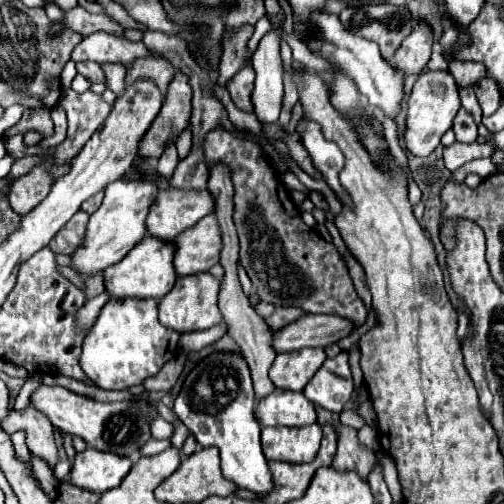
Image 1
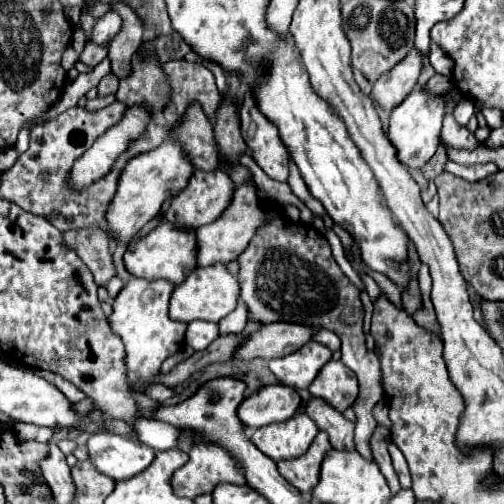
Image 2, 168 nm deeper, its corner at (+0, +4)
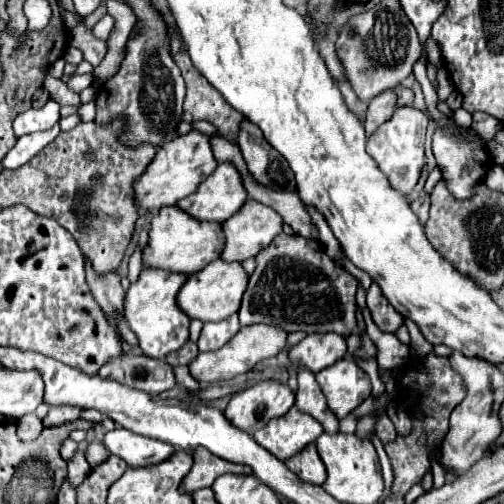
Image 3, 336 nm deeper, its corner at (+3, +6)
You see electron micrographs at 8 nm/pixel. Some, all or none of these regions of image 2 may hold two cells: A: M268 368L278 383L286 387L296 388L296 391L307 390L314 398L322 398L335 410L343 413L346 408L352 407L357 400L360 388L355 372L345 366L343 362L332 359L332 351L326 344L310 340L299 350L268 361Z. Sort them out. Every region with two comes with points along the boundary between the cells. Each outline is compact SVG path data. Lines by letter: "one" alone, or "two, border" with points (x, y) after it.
A: two, border (332, 359), (316, 374), (315, 378), (307, 386), (308, 388)

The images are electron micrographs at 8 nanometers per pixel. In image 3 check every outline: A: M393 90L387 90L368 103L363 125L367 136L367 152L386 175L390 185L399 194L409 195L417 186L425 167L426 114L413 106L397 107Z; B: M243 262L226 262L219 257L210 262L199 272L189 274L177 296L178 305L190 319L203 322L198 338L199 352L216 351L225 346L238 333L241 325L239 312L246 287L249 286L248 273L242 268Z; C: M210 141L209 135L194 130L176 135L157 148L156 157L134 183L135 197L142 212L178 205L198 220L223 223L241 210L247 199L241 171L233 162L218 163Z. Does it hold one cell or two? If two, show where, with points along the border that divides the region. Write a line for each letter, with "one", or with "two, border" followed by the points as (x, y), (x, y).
A: two, border (397, 107), (393, 114), (367, 137)
B: two, border (236, 313), (231, 313), (217, 321), (203, 322)
C: two, border (219, 163), (195, 190), (182, 198), (177, 204)

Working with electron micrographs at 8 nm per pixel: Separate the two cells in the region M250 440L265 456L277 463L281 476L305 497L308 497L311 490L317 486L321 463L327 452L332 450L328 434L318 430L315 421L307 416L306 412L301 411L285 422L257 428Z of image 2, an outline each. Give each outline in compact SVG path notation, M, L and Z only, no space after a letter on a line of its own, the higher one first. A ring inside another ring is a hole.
M300 411L285 422L257 428L250 440L277 463L305 454L319 431L315 421L306 412Z
M319 431L305 454L277 462L279 472L291 486L308 497L318 484L321 463L329 450L332 450L332 447L328 434Z

